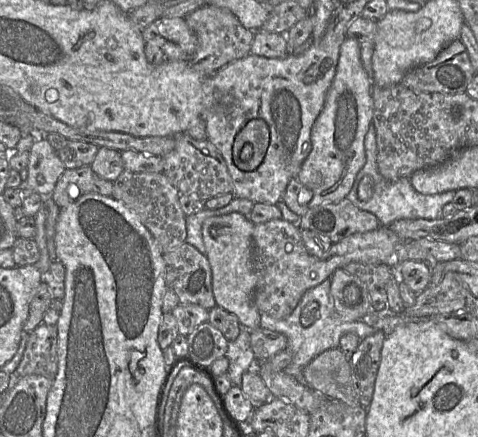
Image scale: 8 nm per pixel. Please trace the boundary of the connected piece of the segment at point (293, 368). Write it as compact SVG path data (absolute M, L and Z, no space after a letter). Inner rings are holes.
M328 278L319 285L307 290L301 297L293 312L284 319L275 319L265 313L260 314L261 328L279 332L287 338L286 349L290 350L292 361L283 371L302 384L306 384L303 377L303 369L322 352L332 348L338 348L340 338L344 334L351 332L356 334L360 340L362 340L377 331L362 320L349 321L344 319L334 308L330 295L330 286L331 279ZM310 302L317 302L318 309L315 312L315 321L313 324L308 327L304 327L301 325L300 316L304 307L306 307Z

